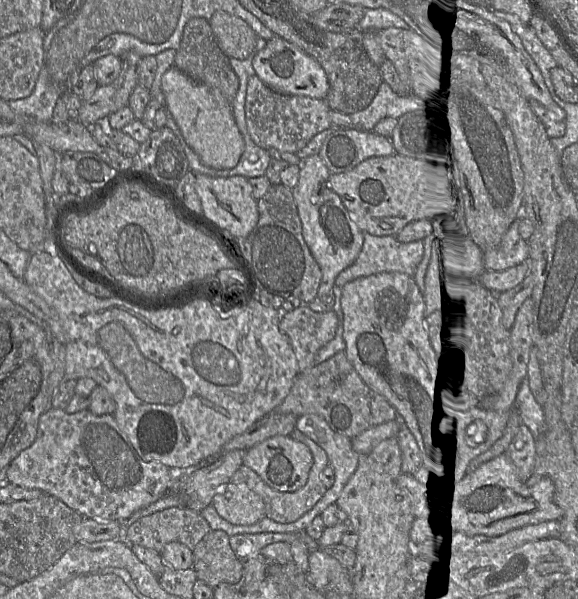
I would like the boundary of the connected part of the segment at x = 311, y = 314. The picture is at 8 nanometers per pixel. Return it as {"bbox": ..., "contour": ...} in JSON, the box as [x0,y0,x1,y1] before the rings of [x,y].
{"bbox":[279,304,337,373],"contour":[[[307,304],[282,314],[279,329],[290,341],[299,373],[315,365],[317,352],[335,337],[337,326],[333,310],[315,312]]]}

